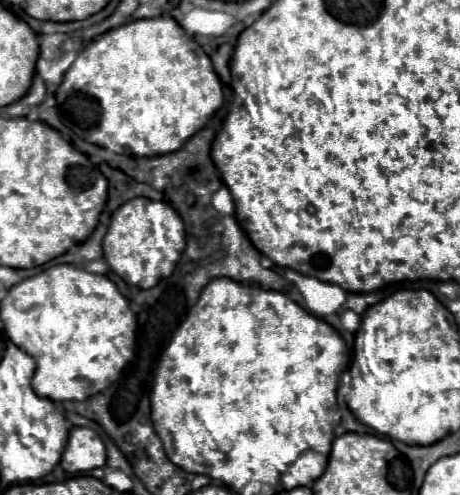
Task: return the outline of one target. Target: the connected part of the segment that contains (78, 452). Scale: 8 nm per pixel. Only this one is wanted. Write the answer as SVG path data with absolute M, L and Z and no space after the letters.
M72 427L60 465L68 473L90 471L106 465L106 447L96 431L88 427Z

